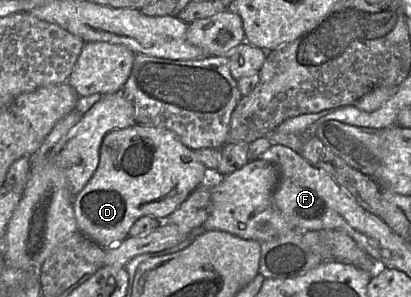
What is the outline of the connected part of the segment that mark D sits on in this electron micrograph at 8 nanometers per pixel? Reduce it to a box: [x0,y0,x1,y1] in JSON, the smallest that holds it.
[74,123,208,248]

